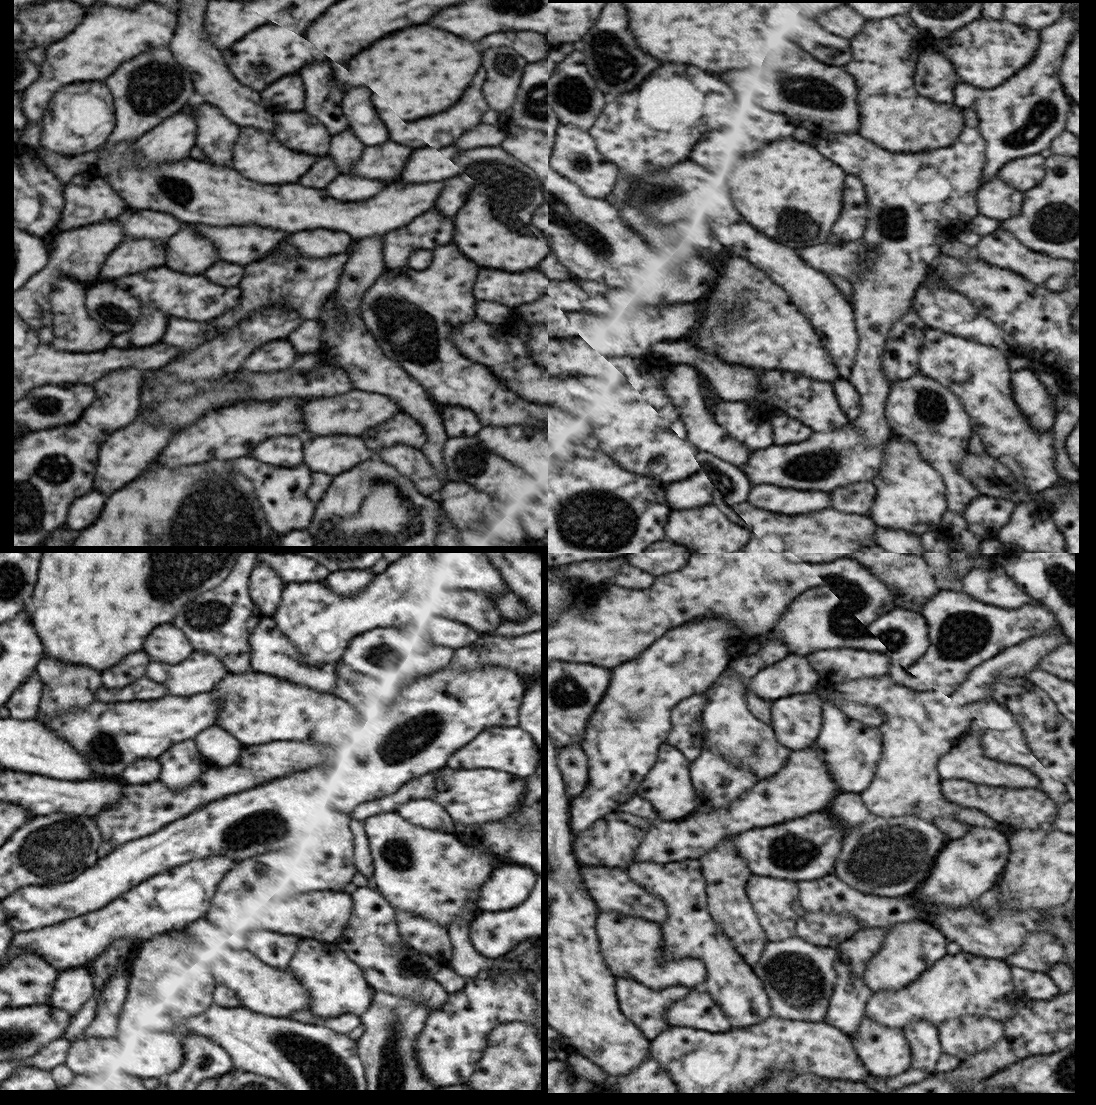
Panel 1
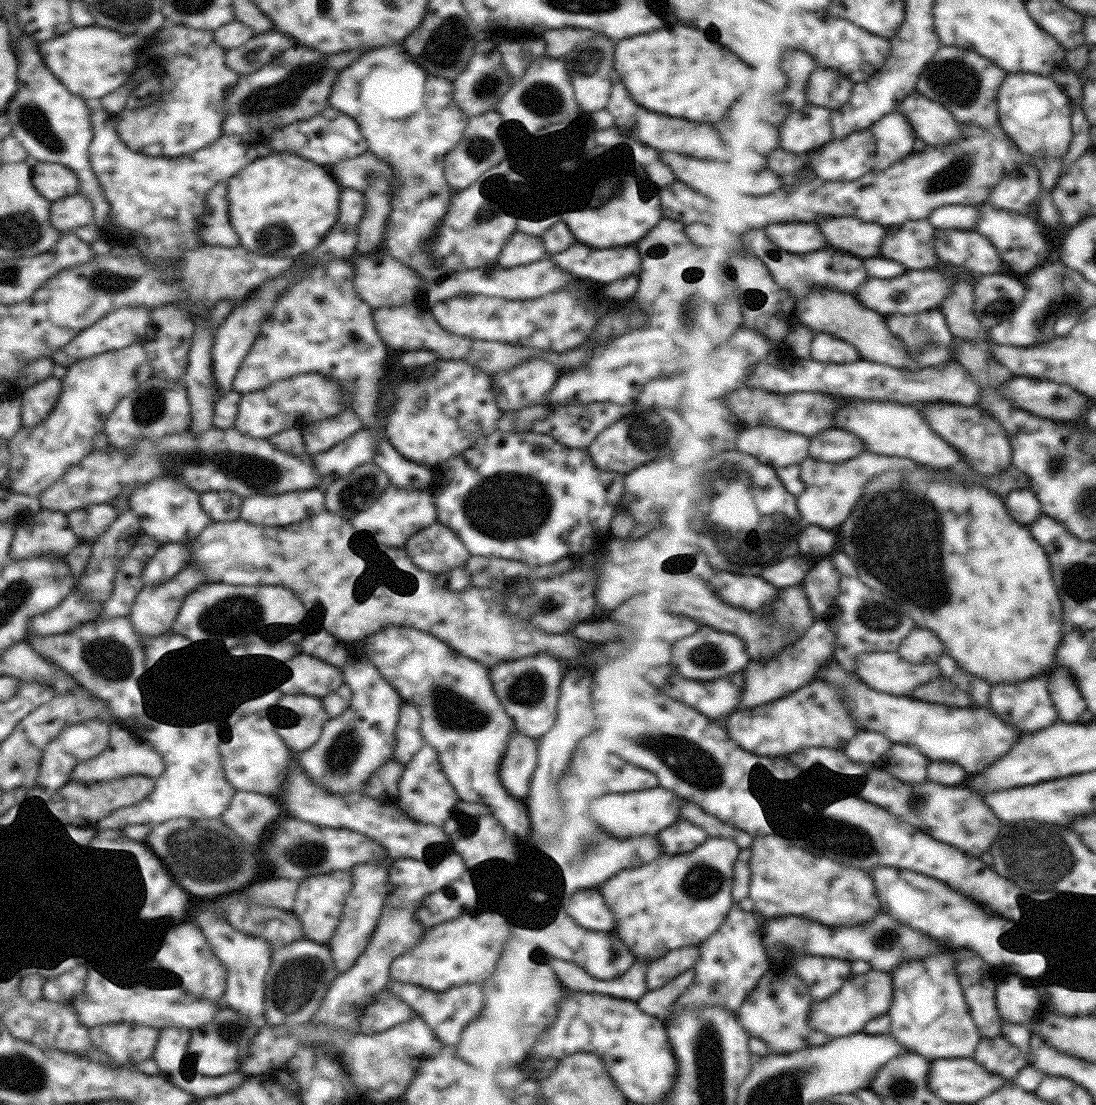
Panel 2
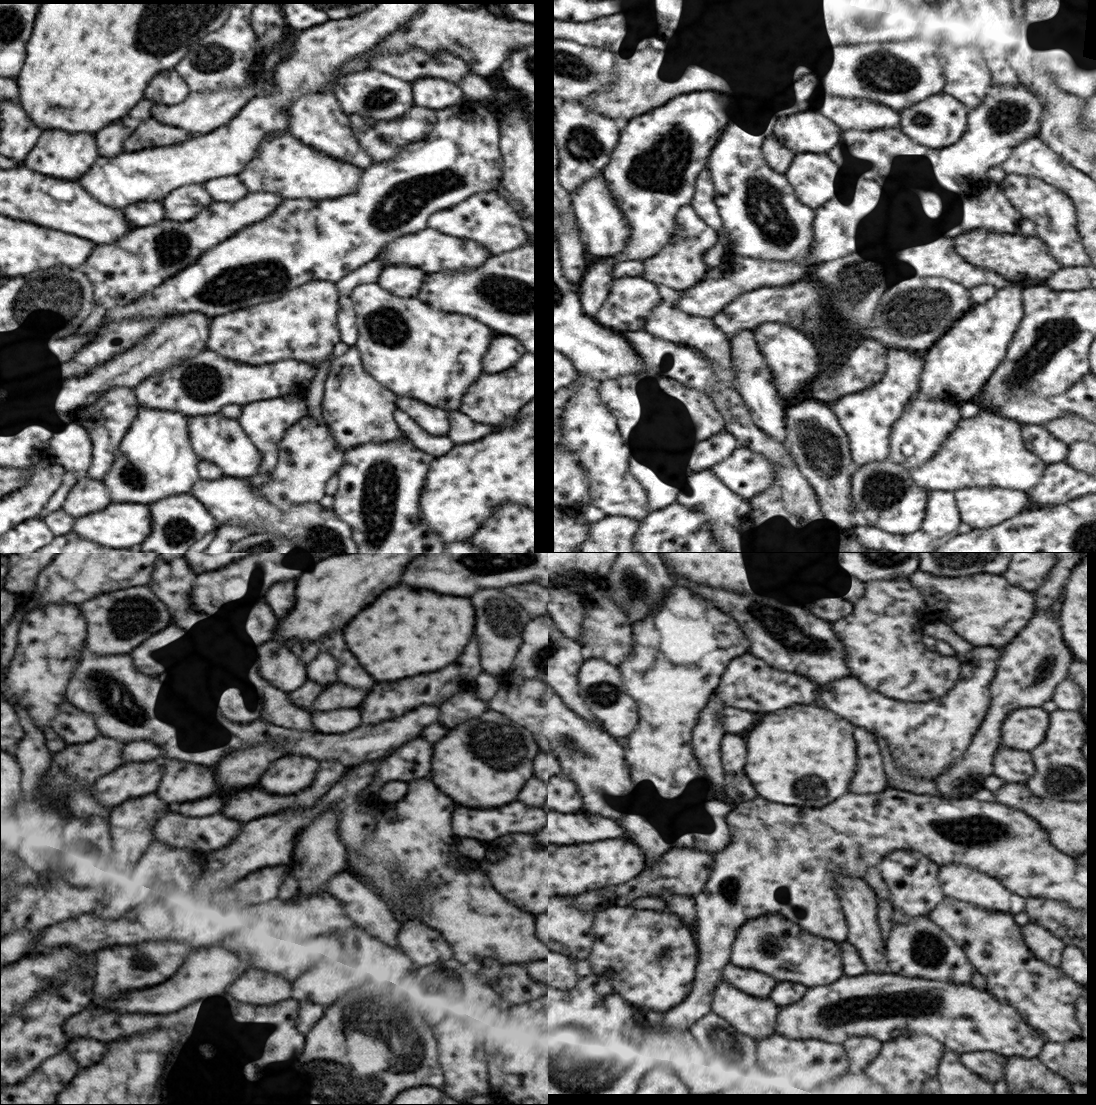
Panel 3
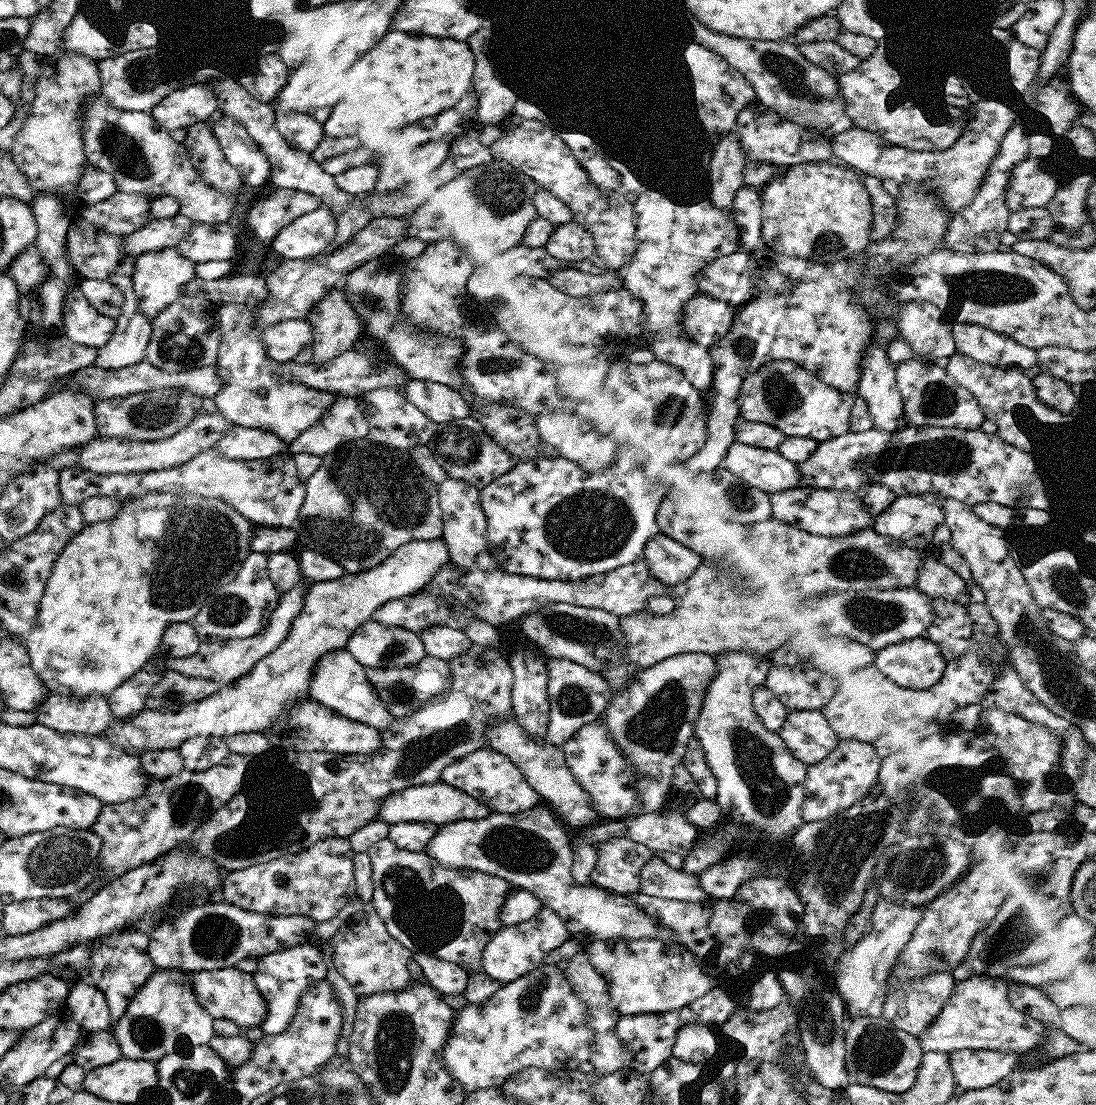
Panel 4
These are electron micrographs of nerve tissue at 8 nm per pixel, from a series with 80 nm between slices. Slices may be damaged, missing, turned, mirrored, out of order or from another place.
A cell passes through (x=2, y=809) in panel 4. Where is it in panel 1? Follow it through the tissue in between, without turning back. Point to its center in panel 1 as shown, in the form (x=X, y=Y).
(x=44, y=796)

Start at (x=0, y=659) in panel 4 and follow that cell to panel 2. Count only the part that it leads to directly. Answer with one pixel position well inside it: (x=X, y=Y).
(x=1063, y=694)

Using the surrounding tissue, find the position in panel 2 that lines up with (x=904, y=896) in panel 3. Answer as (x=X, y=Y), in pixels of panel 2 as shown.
(x=176, y=348)

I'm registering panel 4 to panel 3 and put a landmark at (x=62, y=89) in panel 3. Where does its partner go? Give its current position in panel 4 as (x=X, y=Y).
(x=75, y=643)

